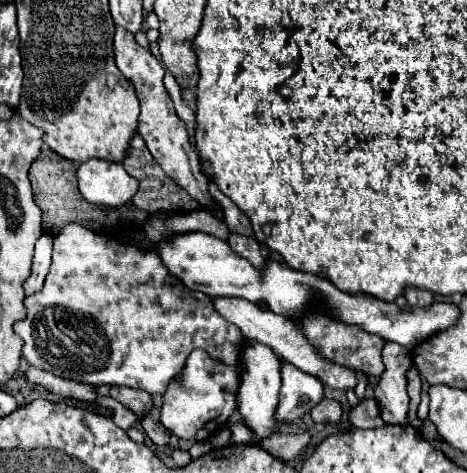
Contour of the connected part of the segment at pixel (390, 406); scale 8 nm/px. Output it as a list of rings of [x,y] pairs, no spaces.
[[[387,342],[383,348],[385,372],[375,386],[375,400],[381,408],[381,418],[387,424],[405,424],[409,410],[407,372],[413,366],[411,352],[395,342]]]

